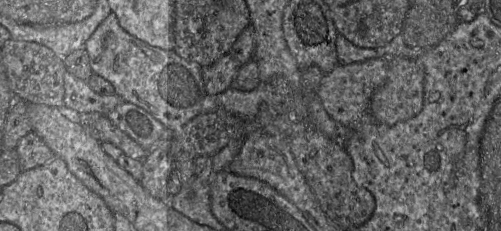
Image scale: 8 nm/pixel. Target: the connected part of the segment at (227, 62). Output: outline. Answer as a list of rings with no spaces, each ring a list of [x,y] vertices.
[[[228,53],[209,66],[202,67],[205,91],[214,97],[227,90],[241,65]]]

